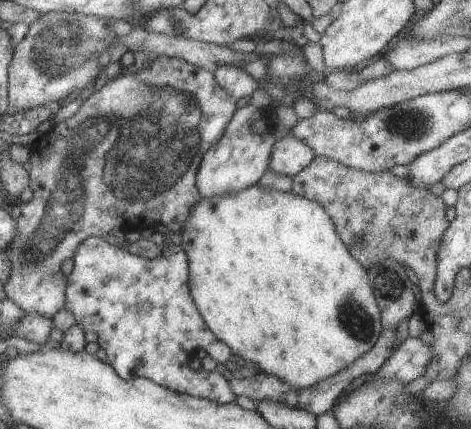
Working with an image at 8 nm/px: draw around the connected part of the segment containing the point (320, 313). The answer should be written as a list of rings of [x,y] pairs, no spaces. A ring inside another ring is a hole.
[[[259,184],[245,190],[224,196],[202,198],[192,209],[185,229],[177,236],[178,243],[187,254],[190,269],[190,290],[197,309],[213,335],[221,340],[237,358],[250,360],[257,365],[258,371],[276,377],[294,388],[310,388],[345,371],[371,348],[375,347],[384,330],[382,317],[375,294],[371,276],[368,271],[352,256],[351,252],[338,236],[337,228],[327,212],[316,201],[298,196],[293,190],[284,192],[265,189]]]

